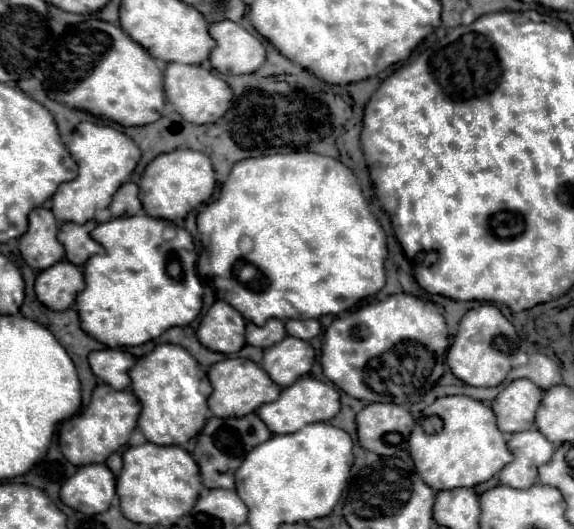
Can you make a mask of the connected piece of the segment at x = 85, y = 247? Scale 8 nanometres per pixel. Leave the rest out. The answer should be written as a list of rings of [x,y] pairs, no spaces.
[[[95,220],[87,222],[87,224],[73,224],[73,222],[65,222],[59,228],[59,242],[65,246],[65,254],[67,260],[83,266],[93,254],[101,254],[103,246],[93,242],[91,232],[97,226]]]

